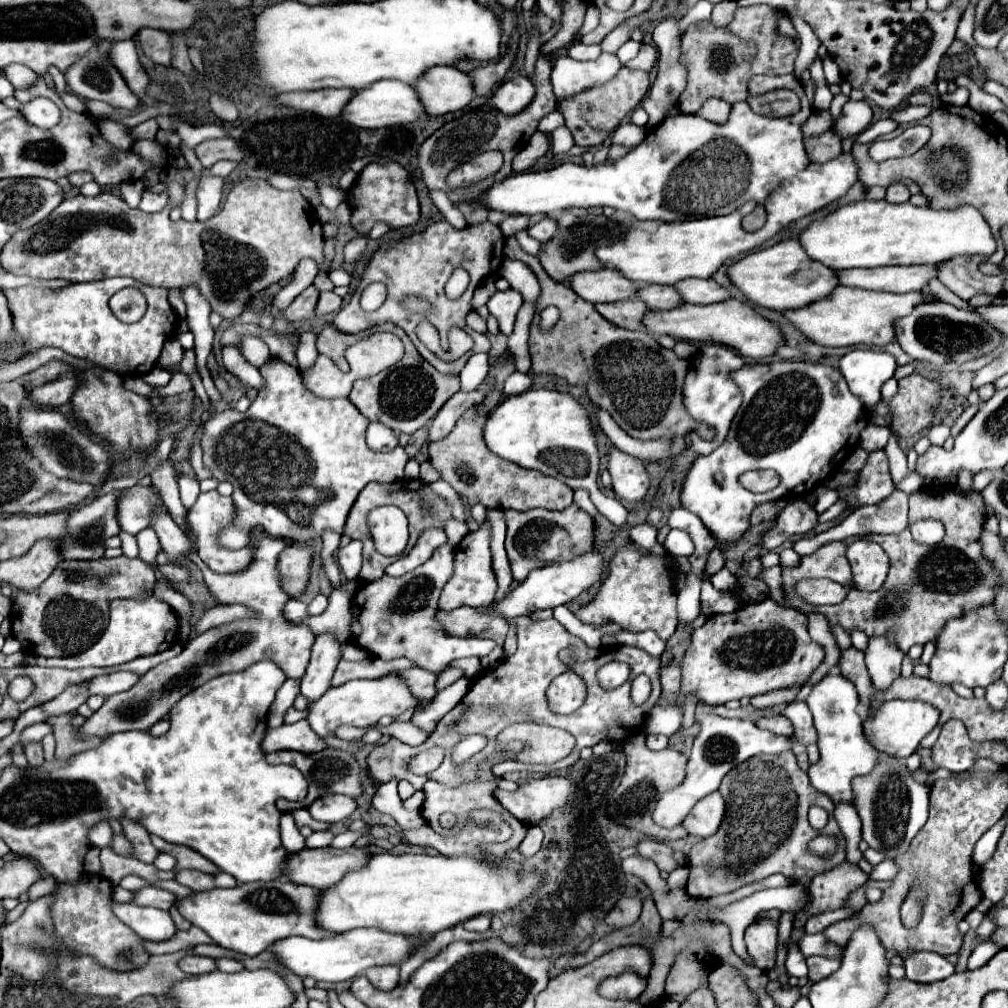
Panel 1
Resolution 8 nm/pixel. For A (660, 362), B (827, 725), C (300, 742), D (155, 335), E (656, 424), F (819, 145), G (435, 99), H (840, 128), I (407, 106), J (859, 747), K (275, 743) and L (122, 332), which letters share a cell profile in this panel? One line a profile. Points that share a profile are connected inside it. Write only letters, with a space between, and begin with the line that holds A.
A E
B J
C K
D L
F
G
H
I

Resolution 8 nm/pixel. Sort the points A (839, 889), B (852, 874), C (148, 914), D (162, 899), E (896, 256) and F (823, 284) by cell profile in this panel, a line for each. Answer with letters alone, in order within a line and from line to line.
A B
C
D
E
F

